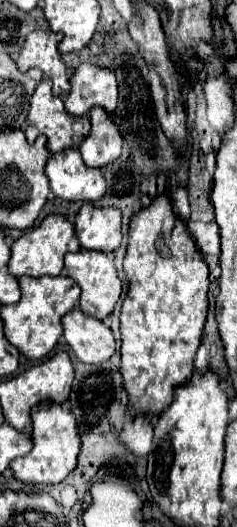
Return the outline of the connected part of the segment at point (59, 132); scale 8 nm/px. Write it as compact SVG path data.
M43 79L31 97L31 111L27 115L27 129L25 129L27 141L33 143L39 135L47 135L47 149L51 153L59 153L71 147L79 147L79 143L87 137L87 133L89 133L89 121L85 117L71 117L65 111L63 101L51 95L51 81Z

